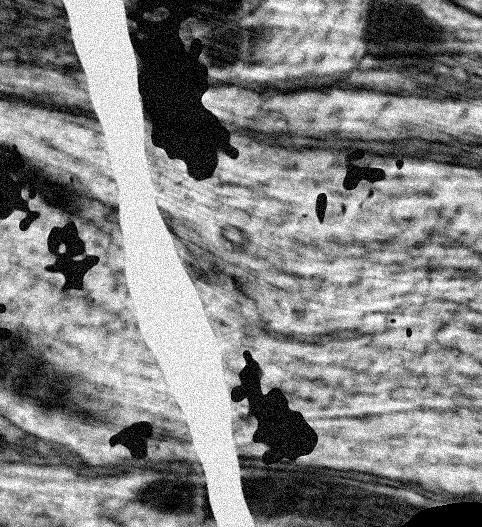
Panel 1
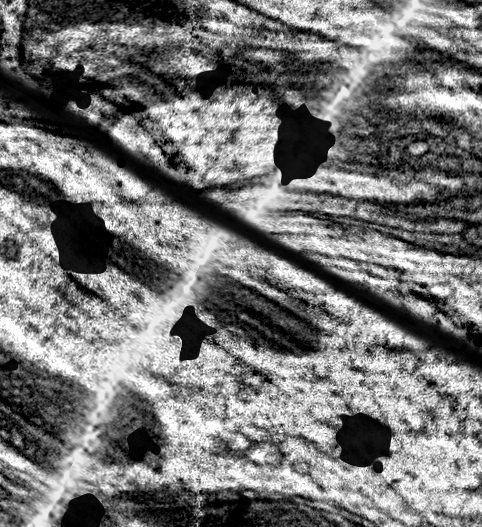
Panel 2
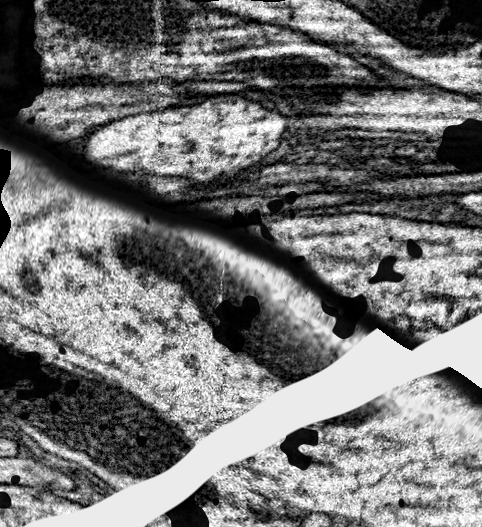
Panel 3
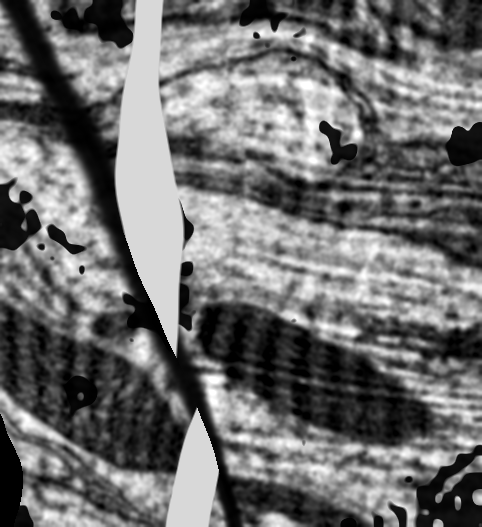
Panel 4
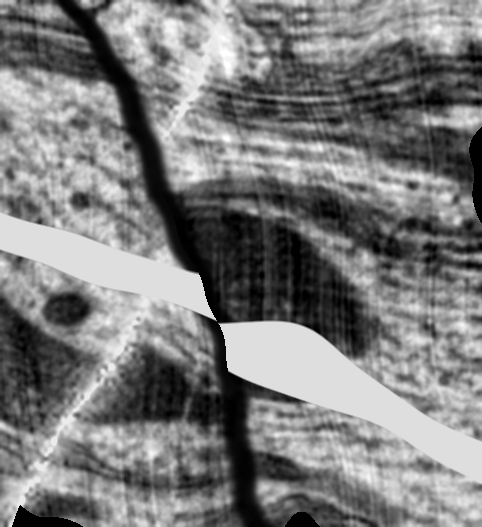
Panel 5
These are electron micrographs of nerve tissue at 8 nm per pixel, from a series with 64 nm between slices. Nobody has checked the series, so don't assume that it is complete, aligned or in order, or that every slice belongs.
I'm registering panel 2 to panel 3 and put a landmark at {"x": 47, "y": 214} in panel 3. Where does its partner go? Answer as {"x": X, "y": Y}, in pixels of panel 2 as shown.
{"x": 34, "y": 209}

